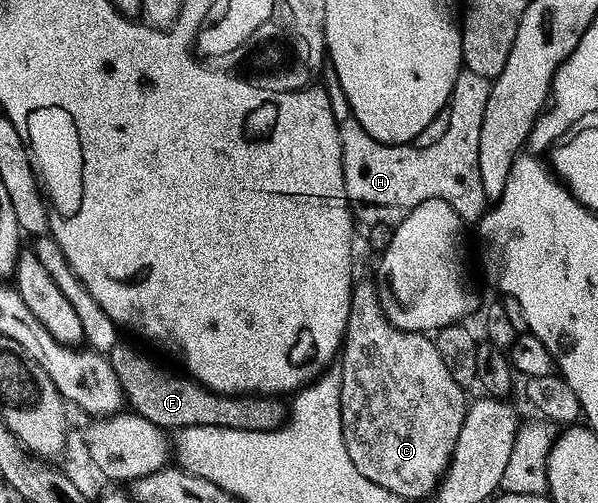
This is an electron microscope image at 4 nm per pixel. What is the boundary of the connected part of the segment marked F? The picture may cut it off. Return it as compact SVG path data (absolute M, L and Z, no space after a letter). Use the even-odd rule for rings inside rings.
M125 342L114 346L107 355L130 409L161 429L211 426L243 431L271 431L282 429L286 425L289 408L278 397L219 394L189 376L181 374L181 377L177 377L167 372Z

